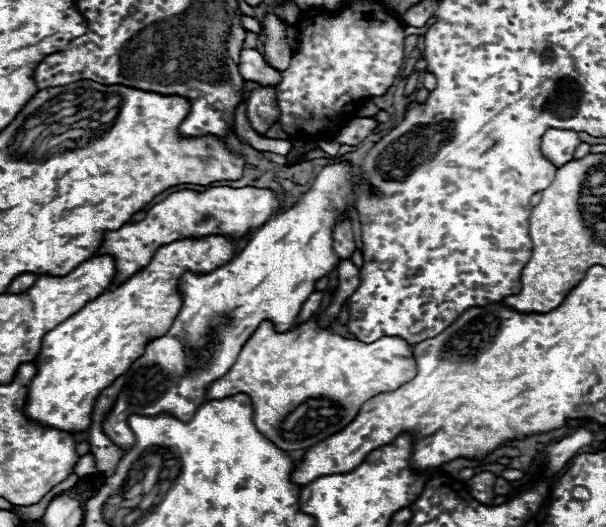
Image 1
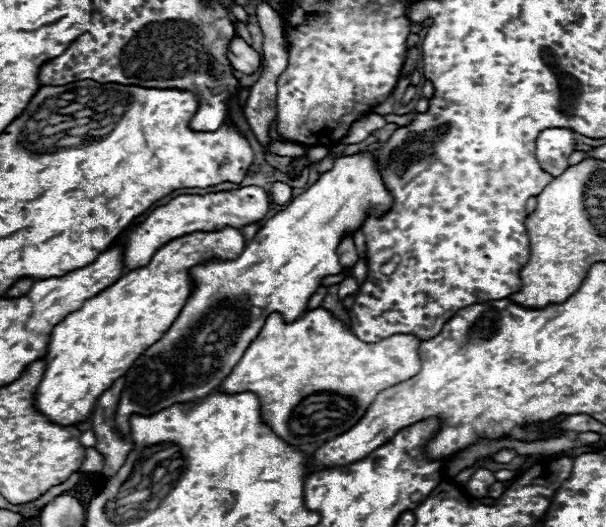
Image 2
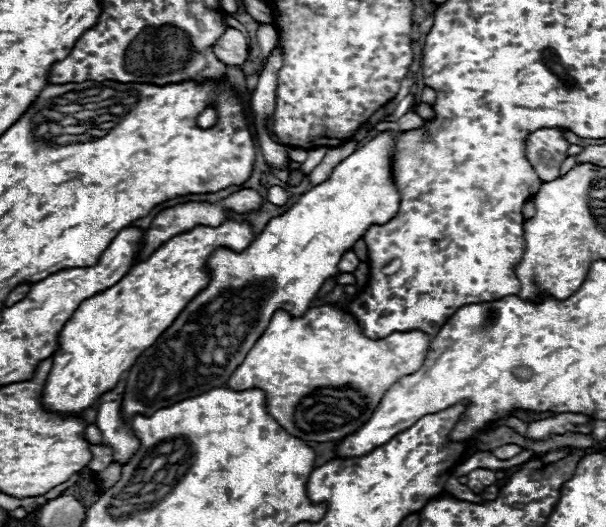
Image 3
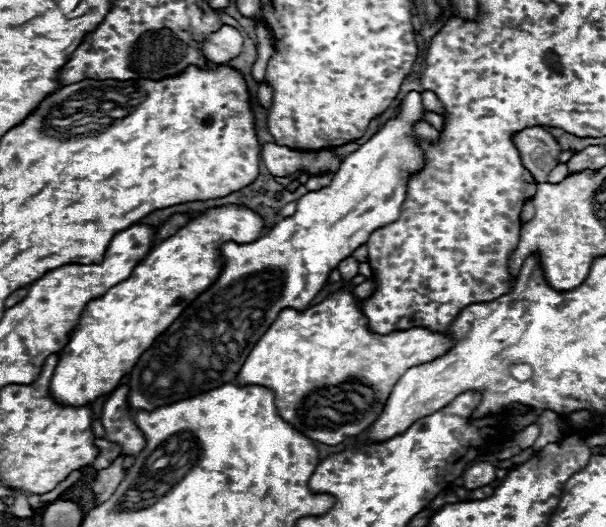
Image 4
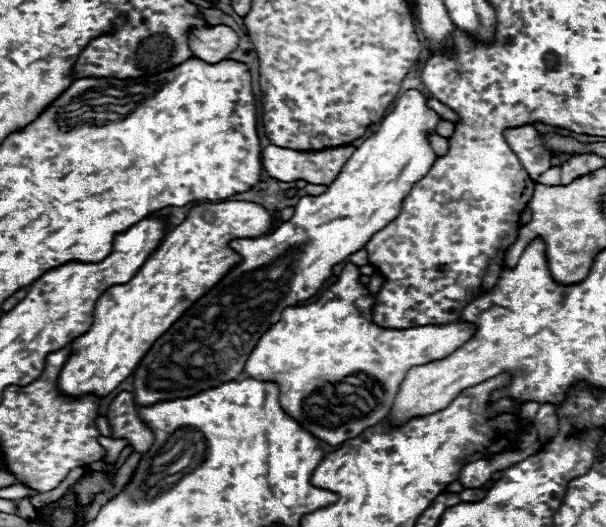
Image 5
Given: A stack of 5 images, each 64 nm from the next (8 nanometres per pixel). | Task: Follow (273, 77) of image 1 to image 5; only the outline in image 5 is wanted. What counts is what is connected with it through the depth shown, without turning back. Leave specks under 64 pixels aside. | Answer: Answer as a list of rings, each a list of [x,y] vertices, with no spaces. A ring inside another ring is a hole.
[[[208,26],[208,28],[196,28],[190,36],[190,48],[196,54],[196,58],[216,64],[220,60],[226,60],[232,50],[236,50],[240,38],[230,26]]]

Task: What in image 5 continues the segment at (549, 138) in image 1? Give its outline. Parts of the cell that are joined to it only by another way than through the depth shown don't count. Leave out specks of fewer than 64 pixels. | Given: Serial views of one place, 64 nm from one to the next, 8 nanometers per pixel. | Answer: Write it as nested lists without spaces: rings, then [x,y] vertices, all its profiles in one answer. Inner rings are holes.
[[[520,126],[510,128],[504,132],[506,142],[516,152],[520,164],[526,168],[530,178],[538,180],[540,174],[544,174],[550,168],[552,154],[544,146],[544,138],[534,126]]]

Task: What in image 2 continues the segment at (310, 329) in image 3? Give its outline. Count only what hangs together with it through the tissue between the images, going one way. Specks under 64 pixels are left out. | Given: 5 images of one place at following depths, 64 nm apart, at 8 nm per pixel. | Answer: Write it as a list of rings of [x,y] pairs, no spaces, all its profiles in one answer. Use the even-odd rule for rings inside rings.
[[[310,310],[292,324],[284,324],[280,314],[270,314],[260,334],[246,348],[244,356],[232,368],[232,372],[222,380],[218,390],[224,394],[254,392],[260,400],[262,422],[290,446],[324,442],[352,428],[364,416],[366,408],[378,392],[396,386],[420,372],[418,344],[420,340],[408,334],[394,334],[380,342],[366,344],[338,320],[334,320],[328,310]]]

